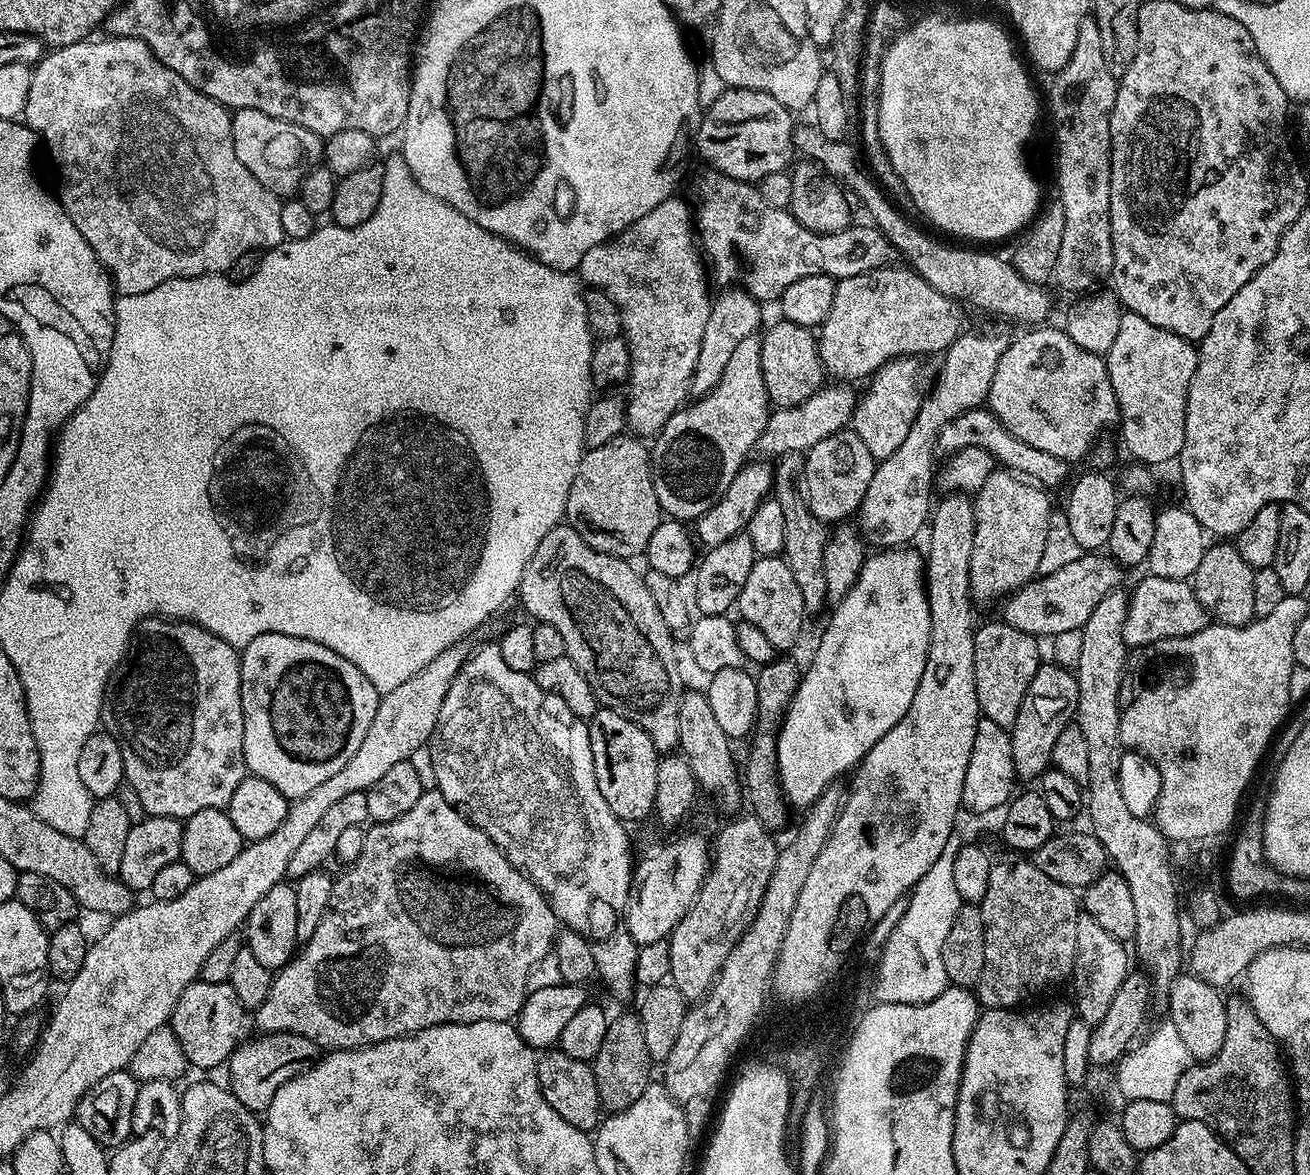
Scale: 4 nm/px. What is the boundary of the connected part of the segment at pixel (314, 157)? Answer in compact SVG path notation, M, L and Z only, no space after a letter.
M237 108L231 113L232 141L236 157L264 186L281 198L292 198L311 168L324 159L324 140L317 132L306 130L282 118L270 118L262 110Z

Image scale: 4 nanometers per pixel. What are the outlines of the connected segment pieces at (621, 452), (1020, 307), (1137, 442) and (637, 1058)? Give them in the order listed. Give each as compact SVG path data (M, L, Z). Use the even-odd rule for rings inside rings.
M621 434L602 446L588 448L578 462L578 474L574 474L574 482L570 482L564 515L567 523L594 550L629 562L635 561L635 556L643 557L647 543L662 521L658 494L654 494L649 445L635 435Z
M811 123L795 129L794 148L801 157L816 161L829 176L835 178L853 197L864 203L866 211L872 215L871 223L884 233L884 237L896 247L897 253L904 256L903 263L913 268L934 290L951 296L965 305L973 304L984 312L994 312L998 316L1009 316L1012 320L1024 324L1020 326L1040 326L1045 323L1052 300L1048 297L1048 288L1043 284L1027 281L1012 262L1000 256L991 256L988 252L975 252L975 247L955 248L952 244L943 244L931 236L931 231L923 232L915 219L909 218L882 191L880 184L865 169L860 169L856 161L856 152L847 139L831 141L819 132ZM852 192L853 193L852 193ZM965 300L965 301L964 301Z
M1124 310L1114 344L1106 354L1110 386L1118 398L1118 429L1124 448L1137 464L1155 466L1177 459L1186 438L1186 398L1196 373L1197 345L1170 330L1150 326L1146 318Z
M613 1015L608 1022L606 1035L602 1038L601 1049L591 1061L601 1105L611 1113L620 1112L638 1100L648 1085L644 1080L644 1052L646 1038L643 1037L639 1015Z

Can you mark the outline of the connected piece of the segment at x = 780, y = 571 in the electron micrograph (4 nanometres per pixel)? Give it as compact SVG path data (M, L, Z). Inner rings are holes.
M783 555L757 558L746 577L746 586L742 586L738 612L744 615L741 616L743 623L758 626L758 630L762 630L778 650L792 648L799 642L806 619L802 590L798 590L794 570L790 570Z

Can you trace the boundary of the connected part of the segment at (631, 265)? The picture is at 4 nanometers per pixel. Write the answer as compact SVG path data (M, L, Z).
M676 194L669 196L667 200L664 200L658 206L654 206L654 210L650 210L650 214L642 214L642 218L638 218L638 222L631 224L625 232L619 232L611 240L594 246L594 250L589 250L582 257L582 262L578 269L579 279L588 288L602 290L611 298L614 306L620 309L620 330L625 342L628 344L630 358L632 359L630 374L626 381L626 389L628 388L628 396L626 395L626 424L640 438L655 437L656 433L662 430L662 426L666 426L666 422L670 417L685 407L692 391L694 370L698 366L698 350L702 350L702 334L706 334L706 318L710 318L710 310L712 309L713 297L711 295L708 296L710 276L706 271L706 264L702 259L702 252L698 247L697 237L694 235L694 212L690 207L689 201L687 204L686 201L679 200L678 196Z

